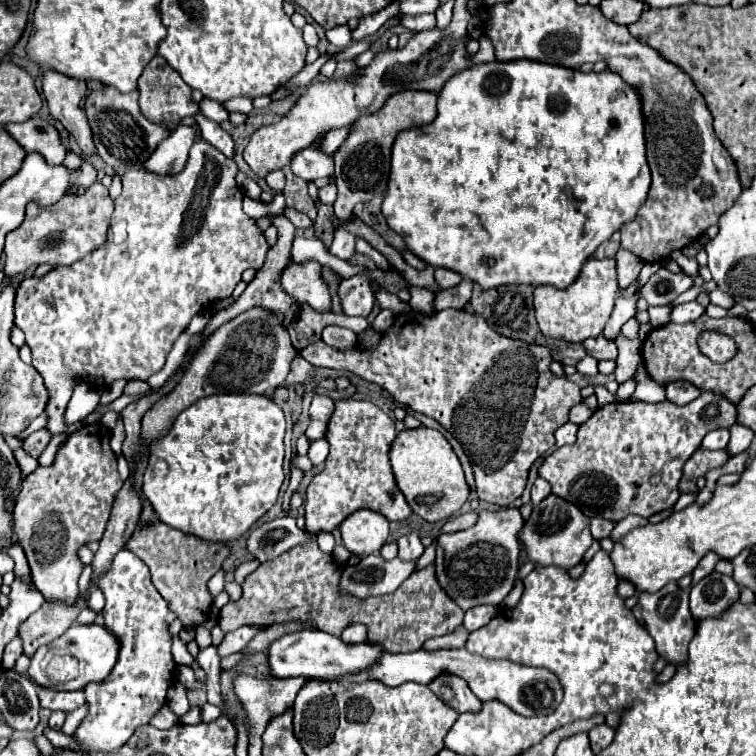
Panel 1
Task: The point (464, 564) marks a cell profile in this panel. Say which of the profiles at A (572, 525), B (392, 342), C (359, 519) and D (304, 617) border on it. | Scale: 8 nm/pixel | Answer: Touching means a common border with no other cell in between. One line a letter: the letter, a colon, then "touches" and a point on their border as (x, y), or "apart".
A: touches (520, 531)
B: touches (503, 506)
C: apart
D: touches (445, 590)

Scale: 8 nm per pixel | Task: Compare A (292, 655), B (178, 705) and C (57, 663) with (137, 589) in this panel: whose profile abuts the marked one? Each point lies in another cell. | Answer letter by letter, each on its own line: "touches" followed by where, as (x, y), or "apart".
A: apart
B: touches (167, 690)
C: touches (115, 662)

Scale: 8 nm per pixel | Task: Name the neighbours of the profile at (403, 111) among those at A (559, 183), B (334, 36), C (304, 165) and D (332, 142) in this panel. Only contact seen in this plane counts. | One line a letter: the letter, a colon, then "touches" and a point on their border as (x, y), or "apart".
A: touches (407, 129)
B: apart
C: touches (333, 165)
D: touches (342, 141)

